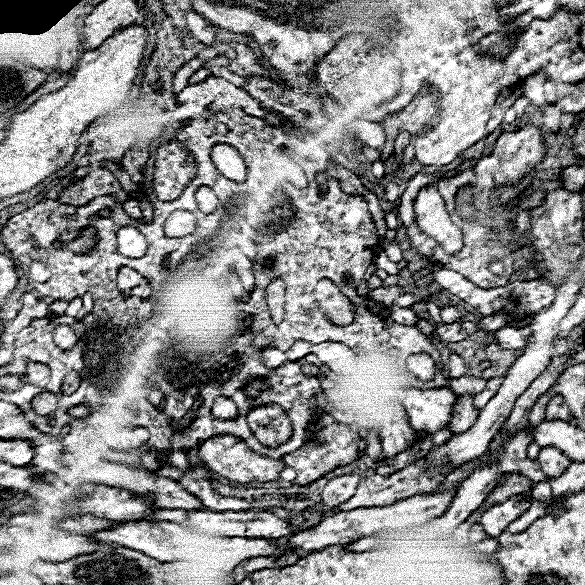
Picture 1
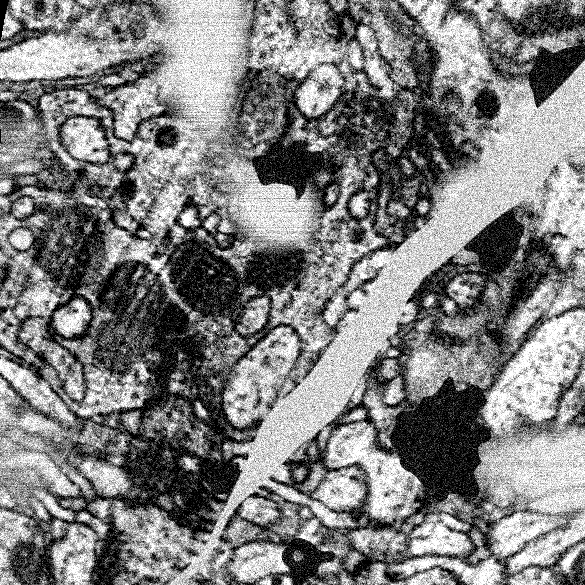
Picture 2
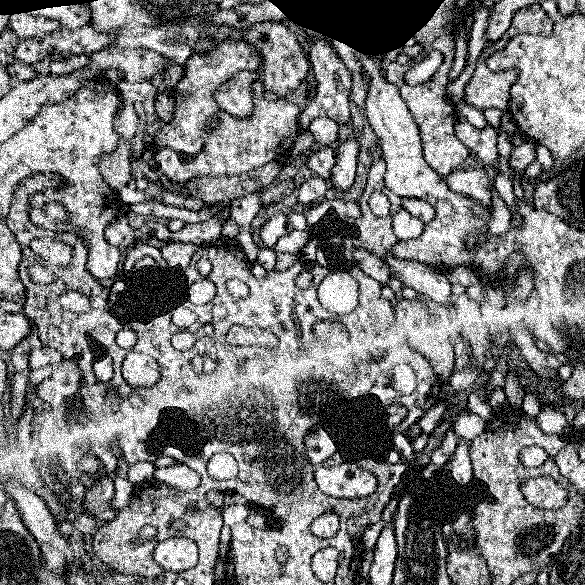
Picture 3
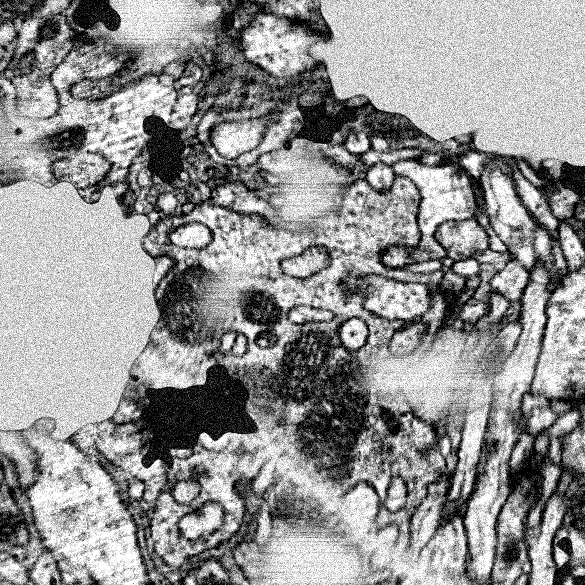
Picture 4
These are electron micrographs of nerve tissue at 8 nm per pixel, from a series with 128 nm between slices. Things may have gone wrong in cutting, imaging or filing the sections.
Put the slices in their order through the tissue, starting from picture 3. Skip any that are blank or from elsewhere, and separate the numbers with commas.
3, 1, 4, 2

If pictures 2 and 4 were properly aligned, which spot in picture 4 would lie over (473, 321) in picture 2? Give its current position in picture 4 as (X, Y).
(261, 138)

